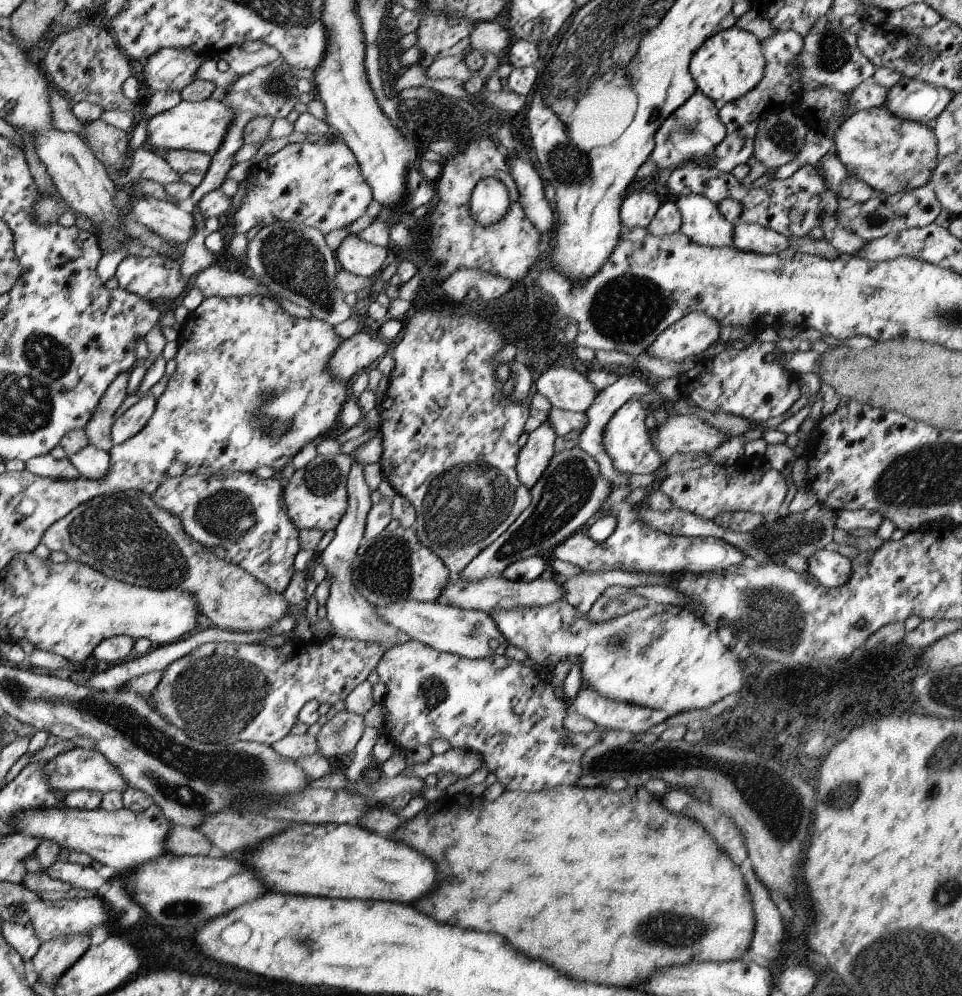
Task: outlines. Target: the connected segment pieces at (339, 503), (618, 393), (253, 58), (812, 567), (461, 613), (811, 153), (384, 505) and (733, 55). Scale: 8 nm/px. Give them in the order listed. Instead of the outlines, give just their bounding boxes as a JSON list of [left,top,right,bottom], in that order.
[[283,432,383,532],[551,372,745,576],[223,44,281,78],[807,550,851,590],[375,600,507,660],[771,130,833,180],[365,480,395,540],[689,26,765,106]]

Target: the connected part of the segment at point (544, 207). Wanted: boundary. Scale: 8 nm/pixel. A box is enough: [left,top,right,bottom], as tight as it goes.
[507,156,555,234]

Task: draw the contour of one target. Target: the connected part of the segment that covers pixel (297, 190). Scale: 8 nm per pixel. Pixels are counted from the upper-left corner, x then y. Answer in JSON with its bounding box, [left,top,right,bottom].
[233,142,373,236]

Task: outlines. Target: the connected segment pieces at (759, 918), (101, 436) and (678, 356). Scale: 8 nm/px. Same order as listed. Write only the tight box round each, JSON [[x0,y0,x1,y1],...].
[[739,868,783,966],[83,372,129,452],[647,312,721,362]]

